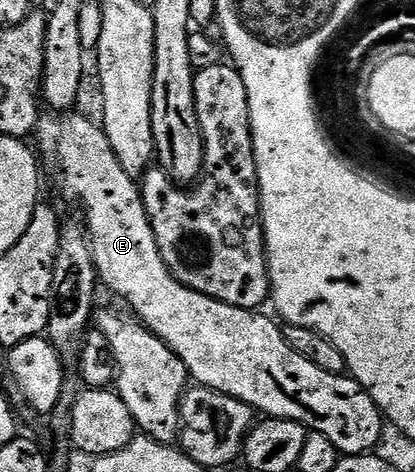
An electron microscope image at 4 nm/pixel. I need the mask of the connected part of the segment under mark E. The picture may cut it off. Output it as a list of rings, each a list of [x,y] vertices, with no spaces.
[[[49,114],[44,115],[40,119],[37,129],[37,137],[39,136],[38,151],[44,152],[47,155],[49,163],[55,167],[55,172],[59,175],[59,188],[72,200],[73,203],[79,204],[82,219],[87,226],[87,237],[91,239],[91,249],[93,250],[93,262],[99,271],[99,279],[102,287],[107,288],[111,292],[116,292],[125,303],[126,307],[149,329],[153,334],[157,334],[157,338],[161,338],[161,342],[165,342],[177,354],[177,358],[181,358],[181,362],[185,362],[187,367],[187,375],[196,385],[211,388],[214,392],[220,392],[226,396],[237,398],[241,402],[245,402],[249,407],[254,408],[256,413],[262,414],[267,418],[276,420],[292,420],[298,424],[302,424],[304,428],[312,432],[320,432],[325,434],[325,438],[329,438],[329,442],[333,442],[333,446],[337,446],[337,450],[343,456],[365,456],[376,451],[375,448],[379,444],[379,439],[383,436],[383,428],[385,429],[385,417],[379,408],[373,402],[373,398],[369,398],[367,391],[351,379],[350,375],[344,374],[329,374],[329,370],[321,370],[321,366],[313,366],[313,362],[309,362],[305,358],[301,358],[301,354],[297,354],[297,350],[293,350],[289,346],[289,342],[283,337],[283,328],[280,327],[274,319],[270,320],[267,316],[262,316],[264,313],[259,310],[249,308],[238,308],[237,306],[229,306],[220,300],[209,298],[205,294],[197,294],[197,290],[189,290],[181,282],[177,282],[177,278],[173,278],[173,274],[169,270],[169,266],[165,266],[165,258],[161,258],[161,250],[157,246],[157,238],[153,234],[153,226],[149,222],[149,218],[145,214],[145,206],[143,205],[143,193],[140,185],[137,183],[136,177],[131,176],[125,170],[125,166],[121,166],[121,162],[117,162],[117,154],[113,154],[113,146],[109,146],[109,138],[104,134],[102,127],[98,123],[95,124],[87,116],[71,116],[75,114]]]

